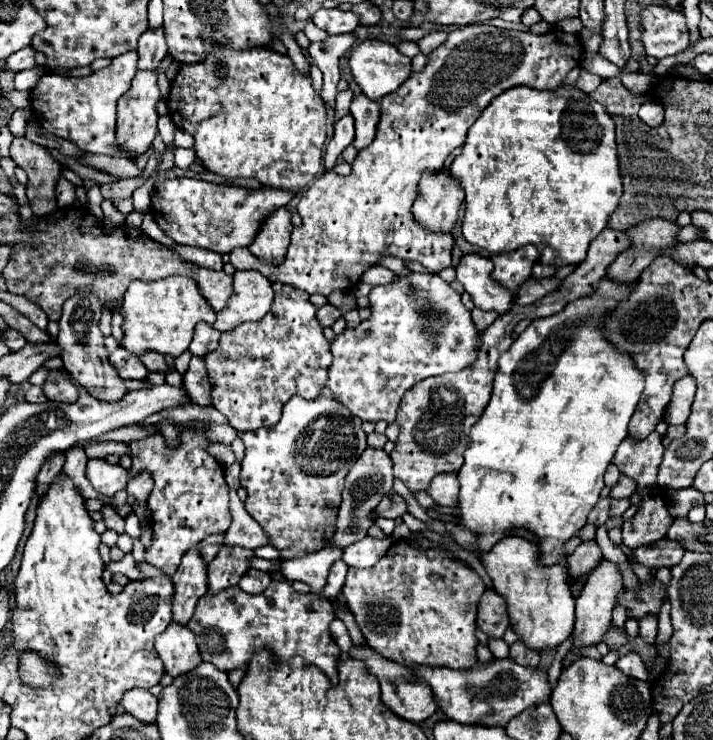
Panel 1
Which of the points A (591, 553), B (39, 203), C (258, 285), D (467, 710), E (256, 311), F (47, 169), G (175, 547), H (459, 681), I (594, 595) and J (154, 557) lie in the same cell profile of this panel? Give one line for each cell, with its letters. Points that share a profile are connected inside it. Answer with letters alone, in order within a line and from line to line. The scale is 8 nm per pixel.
A
B F
C E
D H
G J
I

